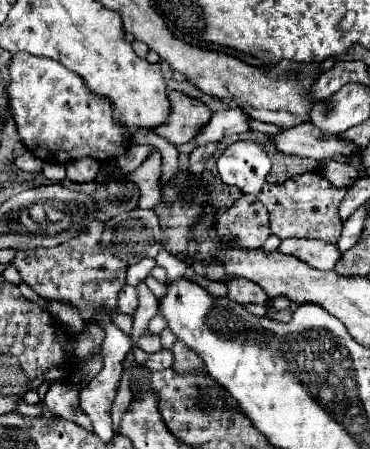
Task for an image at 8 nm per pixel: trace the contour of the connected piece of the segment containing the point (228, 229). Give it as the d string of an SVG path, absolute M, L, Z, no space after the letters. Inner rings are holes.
M242 195L236 205L216 217L220 233L232 233L246 249L260 249L270 237L270 227L264 223L268 223L268 211L254 195Z

